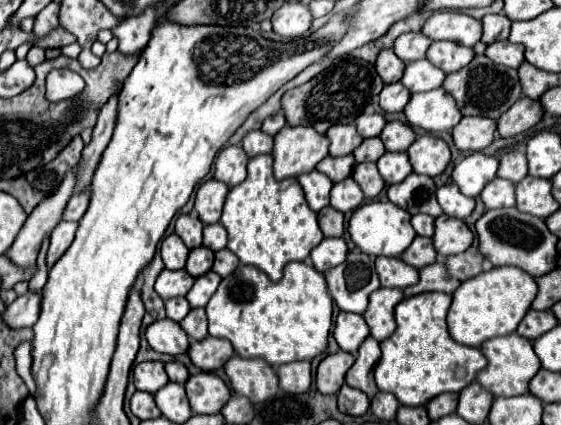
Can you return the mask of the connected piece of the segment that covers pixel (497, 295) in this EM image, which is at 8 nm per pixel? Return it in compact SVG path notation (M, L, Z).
M499 266L491 268L489 272L481 272L479 276L465 280L453 292L453 304L447 314L449 334L459 344L477 348L489 338L511 334L517 330L517 324L531 308L535 296L537 296L537 282L521 268Z

